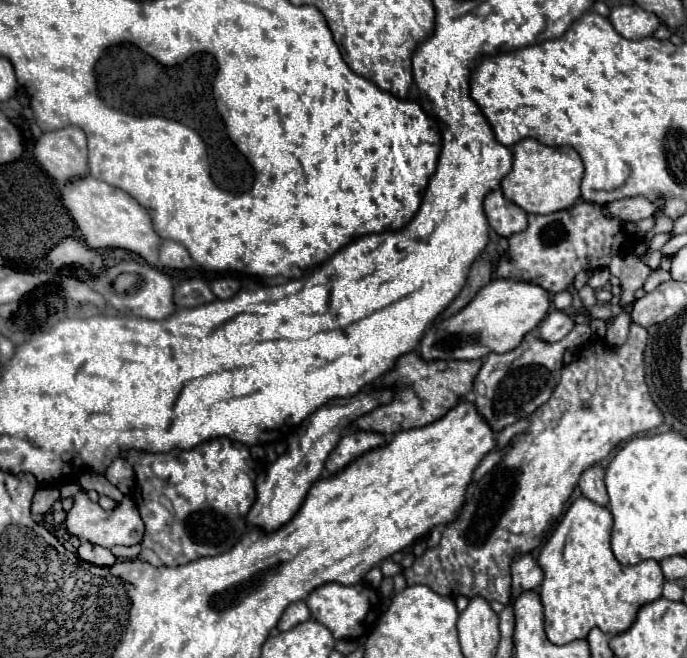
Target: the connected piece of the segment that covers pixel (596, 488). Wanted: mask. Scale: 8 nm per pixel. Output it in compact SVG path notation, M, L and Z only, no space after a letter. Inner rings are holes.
M592 466L588 468L580 482L578 482L582 496L590 498L592 502L600 504L600 506L608 506L608 494L606 494L606 486L604 486L604 468L602 466Z

